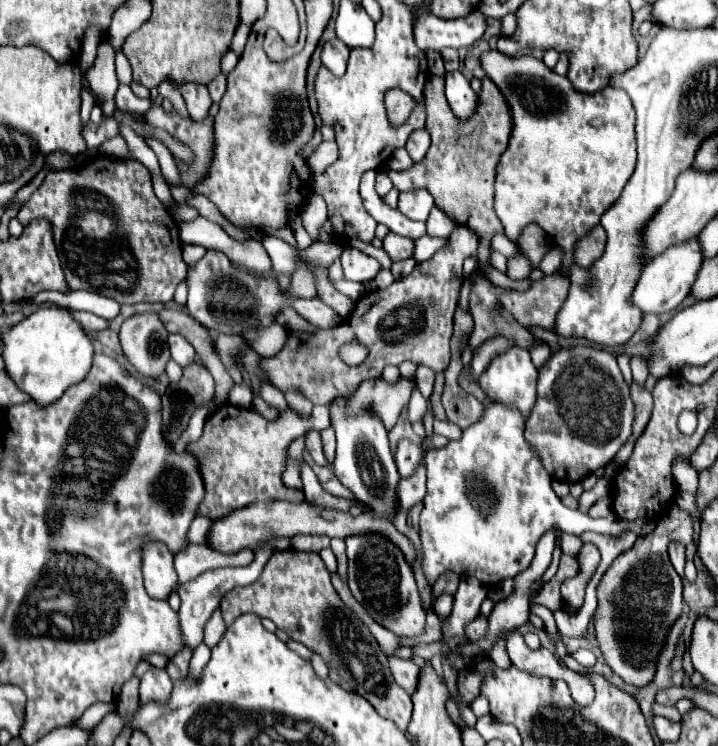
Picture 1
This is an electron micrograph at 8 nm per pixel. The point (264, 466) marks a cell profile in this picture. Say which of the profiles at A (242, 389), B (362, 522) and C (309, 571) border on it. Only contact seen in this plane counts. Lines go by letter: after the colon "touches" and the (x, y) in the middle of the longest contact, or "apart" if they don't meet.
A: touches (238, 406)
B: touches (259, 501)
C: apart

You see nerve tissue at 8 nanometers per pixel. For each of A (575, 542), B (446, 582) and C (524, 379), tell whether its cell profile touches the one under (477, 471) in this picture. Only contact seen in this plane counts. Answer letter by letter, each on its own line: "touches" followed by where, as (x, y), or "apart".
A: touches (570, 533)
B: touches (447, 571)
C: touches (509, 406)

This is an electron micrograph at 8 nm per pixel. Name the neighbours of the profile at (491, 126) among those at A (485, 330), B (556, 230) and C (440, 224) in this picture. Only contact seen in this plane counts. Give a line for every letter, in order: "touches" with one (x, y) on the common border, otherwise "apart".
A: touches (481, 276)
B: touches (502, 152)
C: touches (446, 214)

